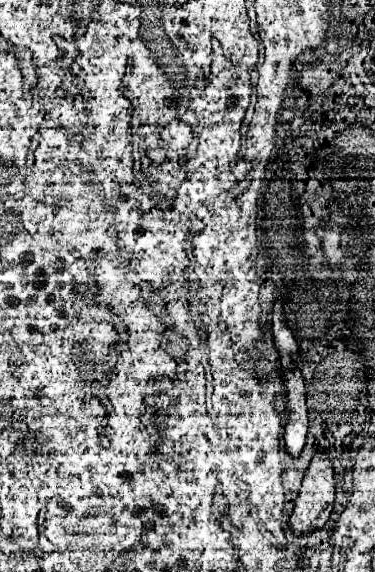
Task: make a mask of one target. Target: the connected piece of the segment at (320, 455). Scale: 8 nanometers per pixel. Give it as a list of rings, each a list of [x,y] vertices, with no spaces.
[[[317,450],[301,482],[295,510],[289,518],[295,534],[311,532],[329,520],[335,502],[335,470],[329,466],[327,450]]]

